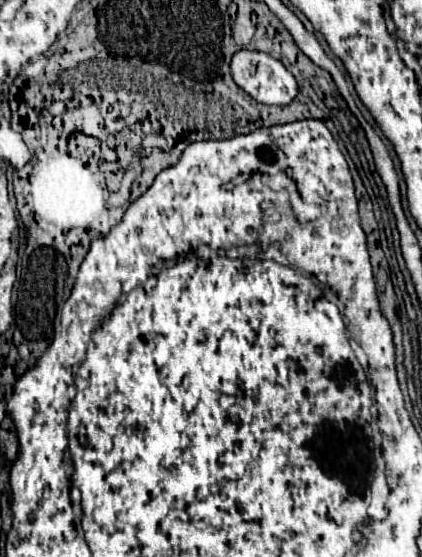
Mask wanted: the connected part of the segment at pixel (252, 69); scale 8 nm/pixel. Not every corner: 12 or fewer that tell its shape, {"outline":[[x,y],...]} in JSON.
{"outline":[[242,49],[230,69],[260,103],[288,105],[294,75],[268,53]]}

